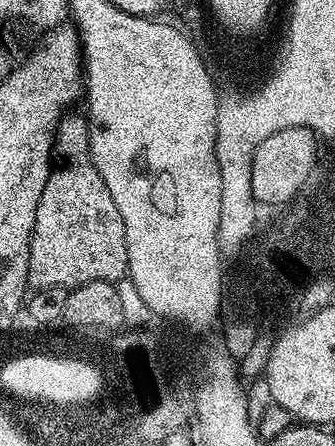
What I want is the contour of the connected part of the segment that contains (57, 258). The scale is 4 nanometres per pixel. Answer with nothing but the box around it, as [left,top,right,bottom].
[27,112,130,290]

